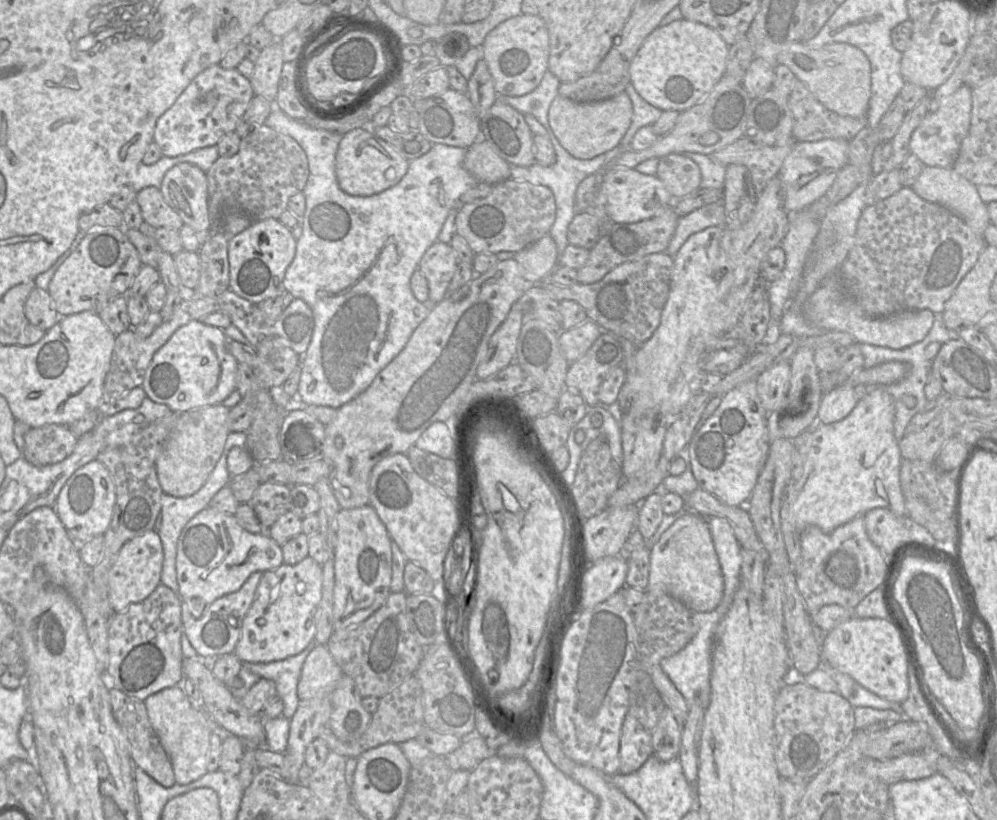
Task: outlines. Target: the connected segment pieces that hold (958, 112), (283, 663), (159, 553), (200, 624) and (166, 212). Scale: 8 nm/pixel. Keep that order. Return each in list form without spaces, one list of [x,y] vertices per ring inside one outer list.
[[[962,85],[954,93],[942,99],[937,111],[927,113],[914,130],[909,142],[910,153],[916,155],[925,166],[952,167],[962,140],[970,128],[972,109],[972,89]]]
[[[313,640],[301,653],[284,660],[269,663],[244,663],[250,671],[261,678],[275,682],[277,695],[284,702],[282,716],[291,719],[295,714],[300,699],[298,697],[298,684],[306,658],[312,650]]]
[[[155,530],[134,537],[121,548],[108,576],[109,602],[114,612],[125,611],[131,604],[146,599],[161,583],[164,552]]]
[[[260,571],[253,572],[239,590],[224,595],[213,601],[210,605],[206,605],[199,618],[195,618],[192,615],[189,602],[182,600],[181,622],[184,626],[184,632],[202,659],[211,662],[218,656],[234,653],[241,636],[244,618],[256,596],[263,573]]]
[[[149,186],[136,193],[145,223],[153,228],[165,227],[179,230],[183,225],[180,216],[166,203],[159,188]]]

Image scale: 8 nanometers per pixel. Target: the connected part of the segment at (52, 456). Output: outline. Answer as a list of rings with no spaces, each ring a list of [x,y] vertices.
[[[58,424],[31,427],[25,435],[22,456],[39,467],[63,461],[71,455],[79,438],[68,427]]]

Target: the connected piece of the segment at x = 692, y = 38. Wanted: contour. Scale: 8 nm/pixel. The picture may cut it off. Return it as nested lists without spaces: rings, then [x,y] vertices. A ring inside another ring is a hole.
[[[682,18],[658,26],[631,61],[630,82],[638,94],[662,111],[682,112],[703,100],[725,73],[729,45],[711,27]]]

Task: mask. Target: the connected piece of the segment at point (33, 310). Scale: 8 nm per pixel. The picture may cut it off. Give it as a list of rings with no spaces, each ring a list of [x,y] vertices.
[[[36,286],[25,302],[24,313],[33,326],[43,331],[53,327],[60,318],[48,290]]]

